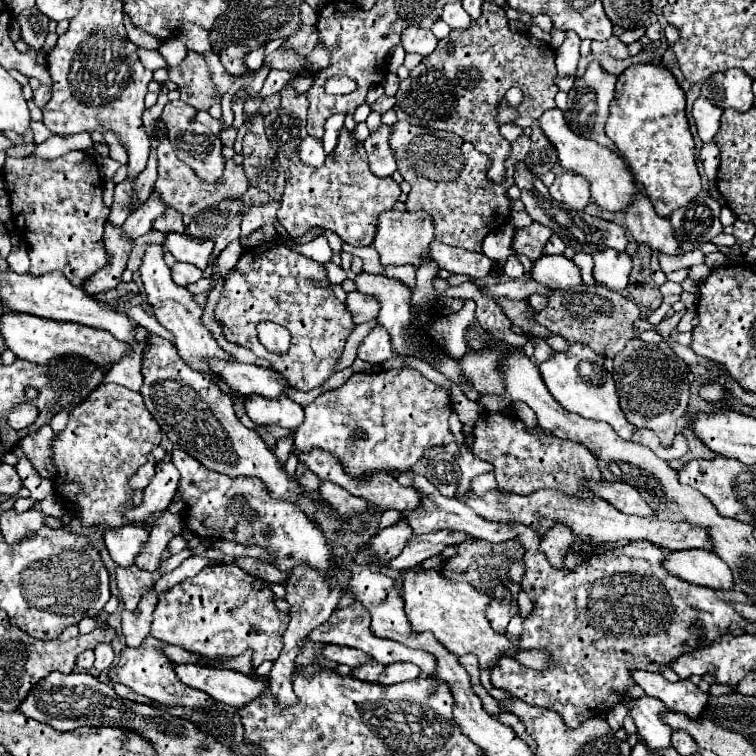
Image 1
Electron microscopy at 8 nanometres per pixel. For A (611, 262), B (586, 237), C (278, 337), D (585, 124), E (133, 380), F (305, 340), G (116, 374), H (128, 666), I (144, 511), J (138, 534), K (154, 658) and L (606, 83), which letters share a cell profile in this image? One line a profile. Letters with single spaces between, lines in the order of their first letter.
A
B
C
D L
E G
F
H K
I
J

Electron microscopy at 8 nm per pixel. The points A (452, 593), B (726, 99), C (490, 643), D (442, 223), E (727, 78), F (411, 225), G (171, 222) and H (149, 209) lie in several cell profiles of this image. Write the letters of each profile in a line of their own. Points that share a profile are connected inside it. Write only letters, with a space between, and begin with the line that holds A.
A C
B E
D
F
G
H

